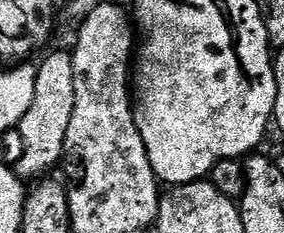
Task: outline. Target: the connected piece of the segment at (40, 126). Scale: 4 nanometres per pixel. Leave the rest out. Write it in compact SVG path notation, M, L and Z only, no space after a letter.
M54 51L43 62L39 62L35 81L35 99L20 124L22 131L22 156L16 164L16 171L23 180L33 175L45 176L49 167L57 168L62 157L62 146L68 129L70 113L74 107L73 61L71 52Z

